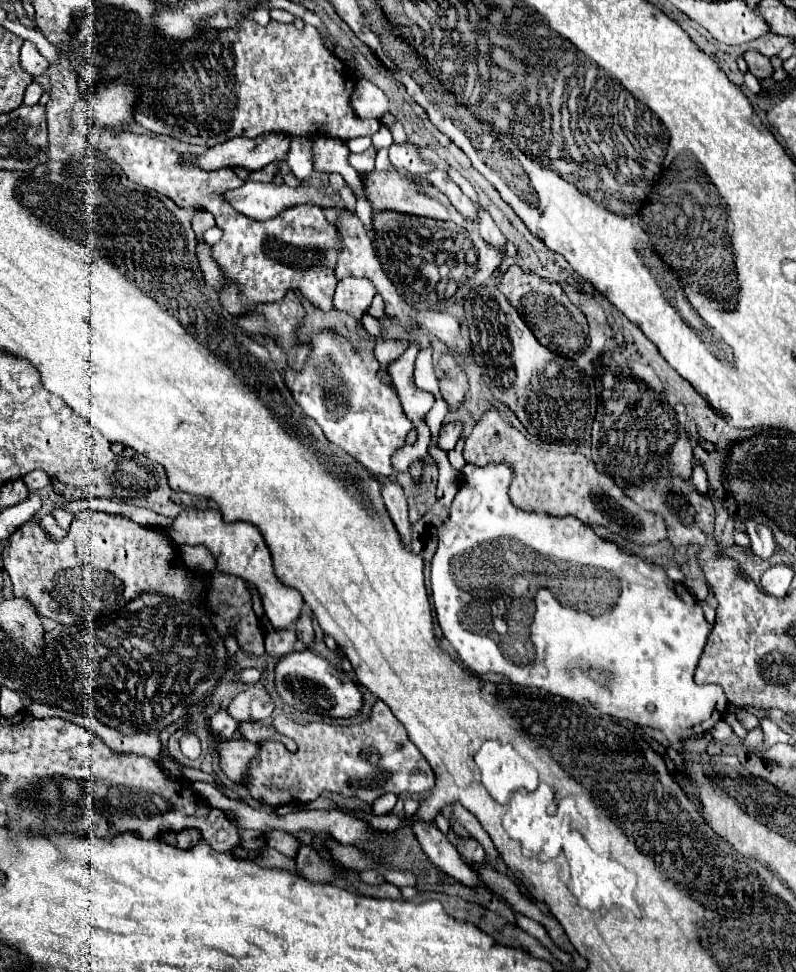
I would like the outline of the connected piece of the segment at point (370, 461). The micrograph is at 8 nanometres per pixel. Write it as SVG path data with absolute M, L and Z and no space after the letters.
M332 333L314 335L314 345L302 371L286 367L286 385L292 391L296 403L312 417L324 431L324 435L360 461L370 473L396 477L398 471L392 467L392 457L402 449L408 431L412 429L410 419L404 415L398 395L378 381L378 361L372 355L372 345L354 347L346 339Z

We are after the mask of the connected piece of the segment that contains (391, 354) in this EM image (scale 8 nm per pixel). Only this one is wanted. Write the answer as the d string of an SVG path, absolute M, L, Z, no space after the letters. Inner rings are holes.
M407 339L403 340L403 344L400 344L400 342L385 342L383 344L379 344L376 346L374 352L377 360L380 363L380 368L381 366L385 366L385 361L387 363L387 367L389 363L393 362L396 360L408 347L408 341ZM386 354L388 355L388 358L385 358ZM386 359L386 360L385 360ZM388 359L388 360L387 360Z

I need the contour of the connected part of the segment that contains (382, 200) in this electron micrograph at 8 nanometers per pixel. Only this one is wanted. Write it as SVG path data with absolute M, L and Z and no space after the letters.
M372 171L372 173L364 175L362 181L366 185L368 199L372 201L374 211L394 209L394 211L400 211L400 213L416 213L420 217L430 217L430 219L440 219L440 221L454 221L456 225L460 225L464 229L470 229L474 225L468 219L464 219L464 215L458 213L458 209L454 209L454 205L450 205L448 197L444 193L440 193L438 189L434 189L428 183L418 187L416 183L412 183L410 179L402 177L396 171Z

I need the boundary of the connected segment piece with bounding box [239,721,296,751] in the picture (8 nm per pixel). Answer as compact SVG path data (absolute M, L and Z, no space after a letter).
M247 721L239 726L241 735L249 741L266 741L266 739L274 739L274 741L280 741L286 745L286 749L294 751L296 745L294 741L290 741L288 737L282 737L274 727L264 727L259 722Z

